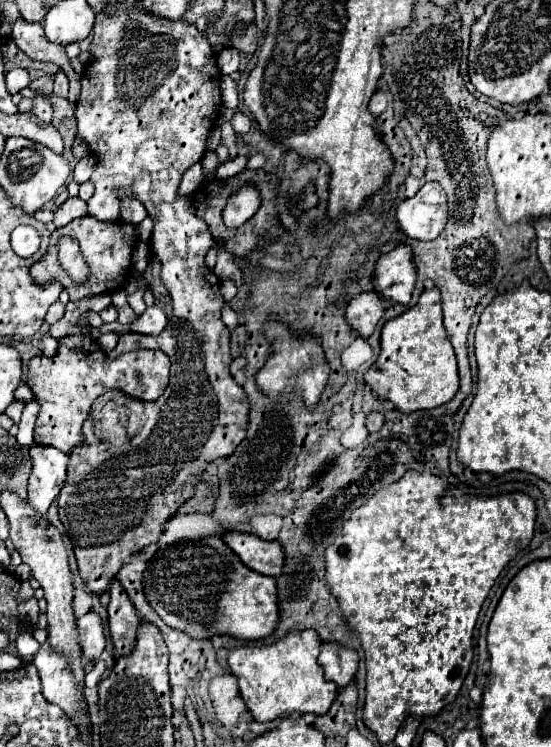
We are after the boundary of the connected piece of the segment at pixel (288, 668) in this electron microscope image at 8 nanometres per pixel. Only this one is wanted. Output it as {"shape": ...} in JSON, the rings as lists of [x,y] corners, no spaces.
{"shape":[[[293,631],[273,645],[231,649],[227,663],[239,679],[239,693],[257,721],[273,721],[289,713],[325,715],[337,697],[337,685],[325,679],[317,663],[321,639],[315,631]]]}

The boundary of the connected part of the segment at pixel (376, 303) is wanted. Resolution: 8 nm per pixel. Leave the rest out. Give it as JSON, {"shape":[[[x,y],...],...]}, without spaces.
{"shape":[[[375,291],[361,293],[353,297],[347,305],[347,321],[361,337],[369,337],[375,331],[383,313],[385,313],[383,299]]]}

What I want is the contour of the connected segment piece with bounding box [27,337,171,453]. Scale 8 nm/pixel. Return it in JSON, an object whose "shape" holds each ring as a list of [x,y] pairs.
{"shape":[[[91,337],[59,339],[59,349],[53,359],[39,355],[29,363],[27,383],[35,391],[35,399],[41,403],[35,421],[35,443],[51,445],[63,453],[69,453],[77,443],[81,443],[81,425],[89,415],[91,403],[99,395],[107,393],[109,389],[121,389],[131,397],[155,401],[167,387],[169,365],[169,357],[163,351],[133,351],[107,361],[103,351],[97,347],[97,341]]]}

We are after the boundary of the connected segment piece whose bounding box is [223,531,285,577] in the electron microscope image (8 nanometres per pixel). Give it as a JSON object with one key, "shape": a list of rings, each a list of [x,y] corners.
{"shape":[[[227,533],[223,541],[233,547],[233,551],[241,557],[247,567],[261,575],[271,575],[279,577],[283,573],[283,563],[285,563],[285,553],[279,541],[263,541],[257,535],[249,533]]]}

